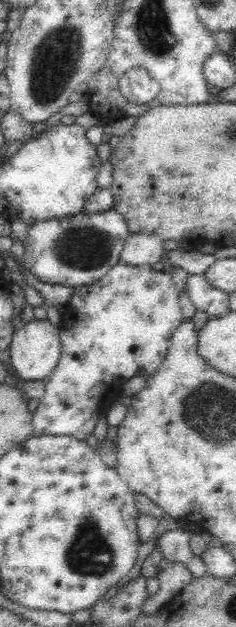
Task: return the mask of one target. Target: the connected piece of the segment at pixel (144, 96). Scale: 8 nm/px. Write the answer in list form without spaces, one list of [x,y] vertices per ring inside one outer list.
[[[144,68],[128,69],[120,76],[119,83],[120,94],[129,105],[150,105],[161,90],[158,82]]]

